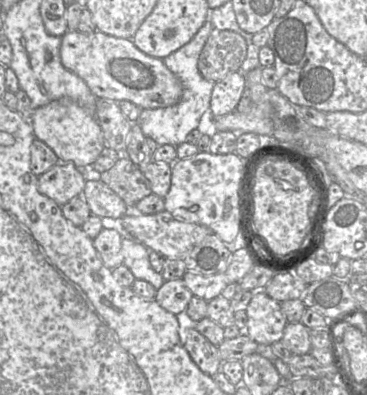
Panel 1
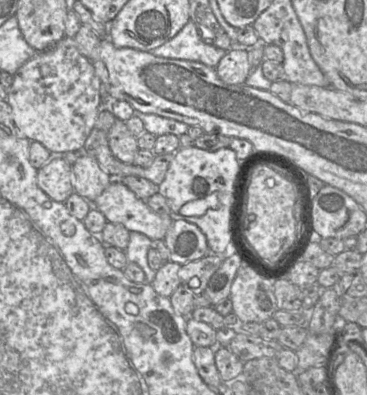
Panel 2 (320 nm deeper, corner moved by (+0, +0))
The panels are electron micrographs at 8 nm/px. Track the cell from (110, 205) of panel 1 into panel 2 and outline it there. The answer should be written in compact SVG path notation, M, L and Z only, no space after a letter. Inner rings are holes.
M83 155L72 165L74 191L89 202L108 187L113 178L92 157Z

